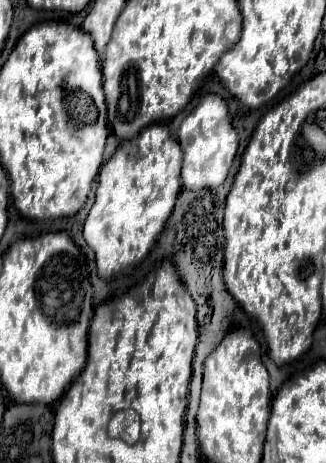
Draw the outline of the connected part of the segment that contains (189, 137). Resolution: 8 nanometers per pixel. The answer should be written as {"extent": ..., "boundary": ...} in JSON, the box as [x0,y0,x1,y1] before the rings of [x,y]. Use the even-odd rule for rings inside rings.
{"extent":[178,95,240,191],"boundary":[[[204,95],[198,107],[182,121],[178,131],[178,141],[184,151],[184,163],[182,163],[184,189],[200,191],[224,183],[240,145],[238,133],[232,127],[232,121],[228,117],[228,107],[224,99],[220,99],[218,95]]]}

